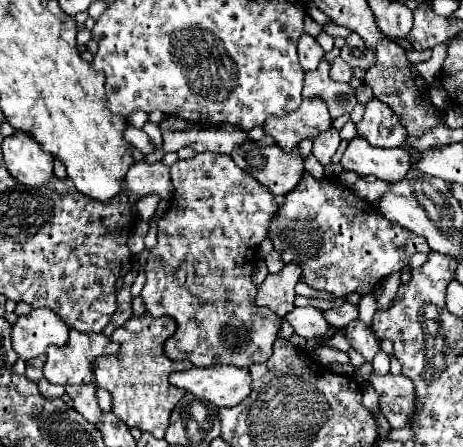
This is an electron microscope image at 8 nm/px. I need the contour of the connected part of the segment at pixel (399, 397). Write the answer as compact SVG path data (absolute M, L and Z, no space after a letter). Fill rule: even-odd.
M372 375L370 385L380 395L380 409L394 429L402 429L416 413L416 391L404 375Z

